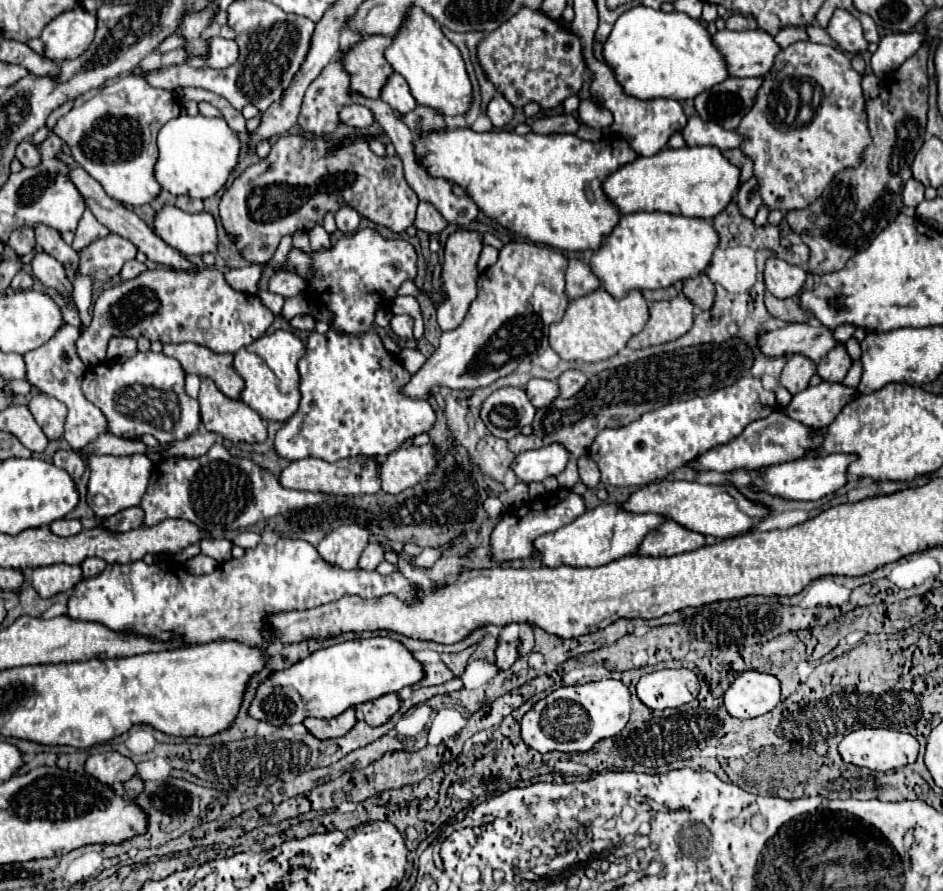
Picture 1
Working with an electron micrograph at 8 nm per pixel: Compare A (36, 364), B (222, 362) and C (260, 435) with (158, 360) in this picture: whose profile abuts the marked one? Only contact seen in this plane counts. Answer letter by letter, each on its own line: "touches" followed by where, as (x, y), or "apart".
A: touches (96, 406)
B: touches (176, 360)
C: touches (200, 412)

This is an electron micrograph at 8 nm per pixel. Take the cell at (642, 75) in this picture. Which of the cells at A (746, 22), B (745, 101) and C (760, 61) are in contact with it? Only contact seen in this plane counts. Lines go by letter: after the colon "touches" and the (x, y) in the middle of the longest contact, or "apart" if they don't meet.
A: apart
B: touches (712, 87)
C: touches (722, 53)

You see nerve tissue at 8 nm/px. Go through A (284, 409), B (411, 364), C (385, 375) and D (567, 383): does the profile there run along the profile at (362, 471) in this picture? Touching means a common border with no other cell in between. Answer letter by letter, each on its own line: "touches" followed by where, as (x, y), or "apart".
A: apart
B: apart
C: touches (328, 460)
D: apart

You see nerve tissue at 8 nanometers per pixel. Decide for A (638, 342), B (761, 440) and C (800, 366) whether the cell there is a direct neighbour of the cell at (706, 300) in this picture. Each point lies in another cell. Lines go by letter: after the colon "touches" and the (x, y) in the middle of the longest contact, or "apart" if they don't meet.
A: touches (687, 298)
B: apart
C: apart

